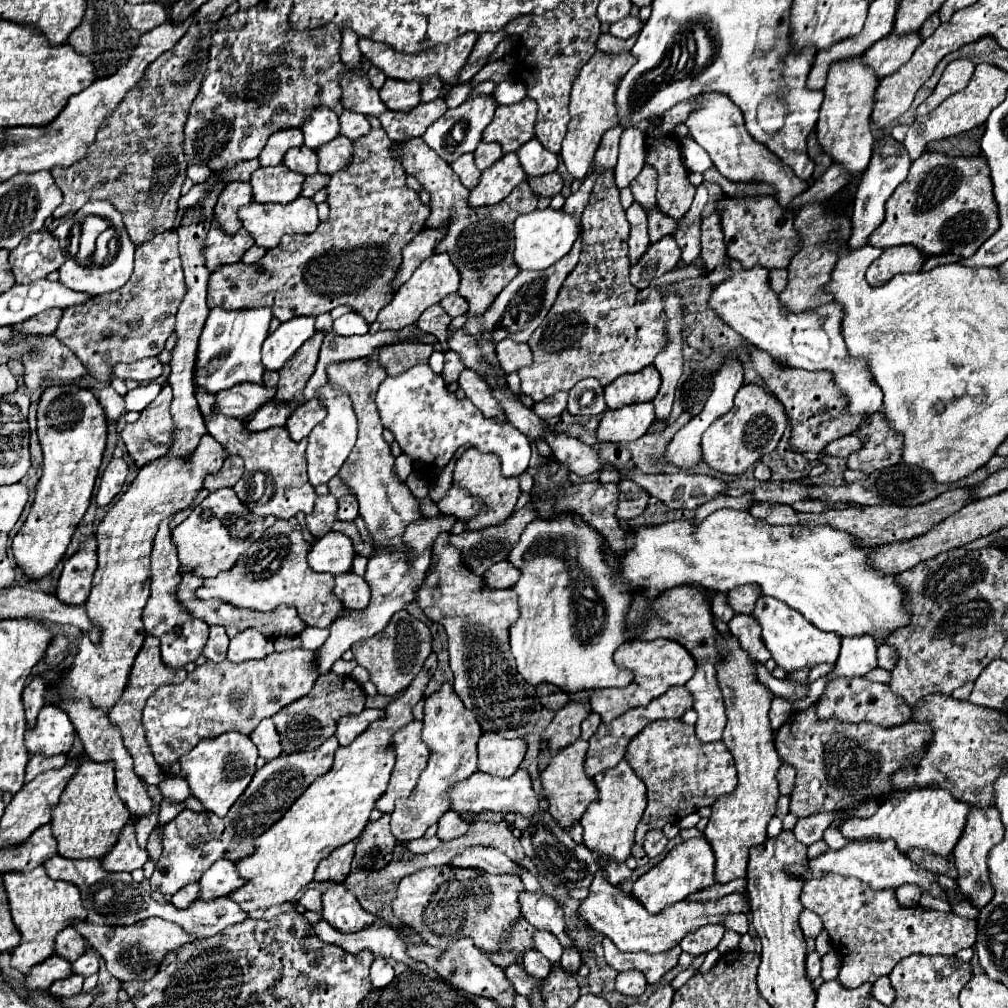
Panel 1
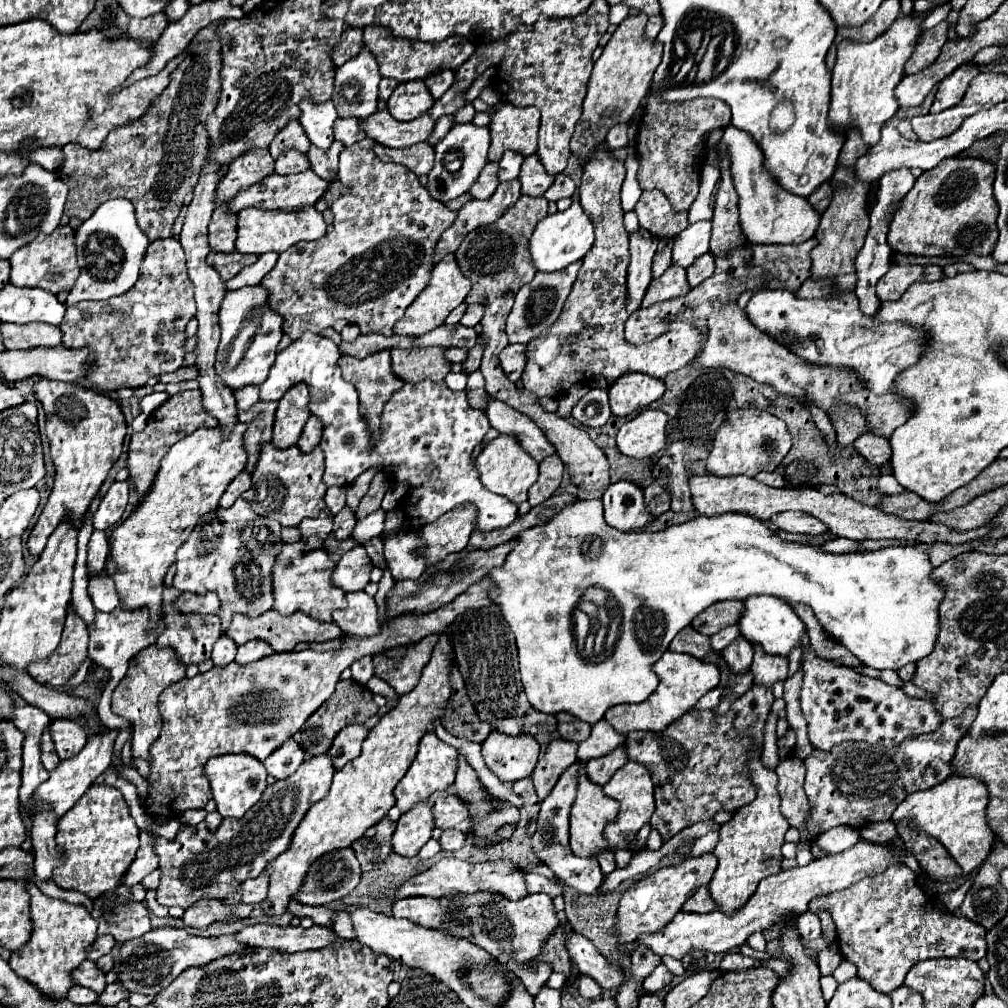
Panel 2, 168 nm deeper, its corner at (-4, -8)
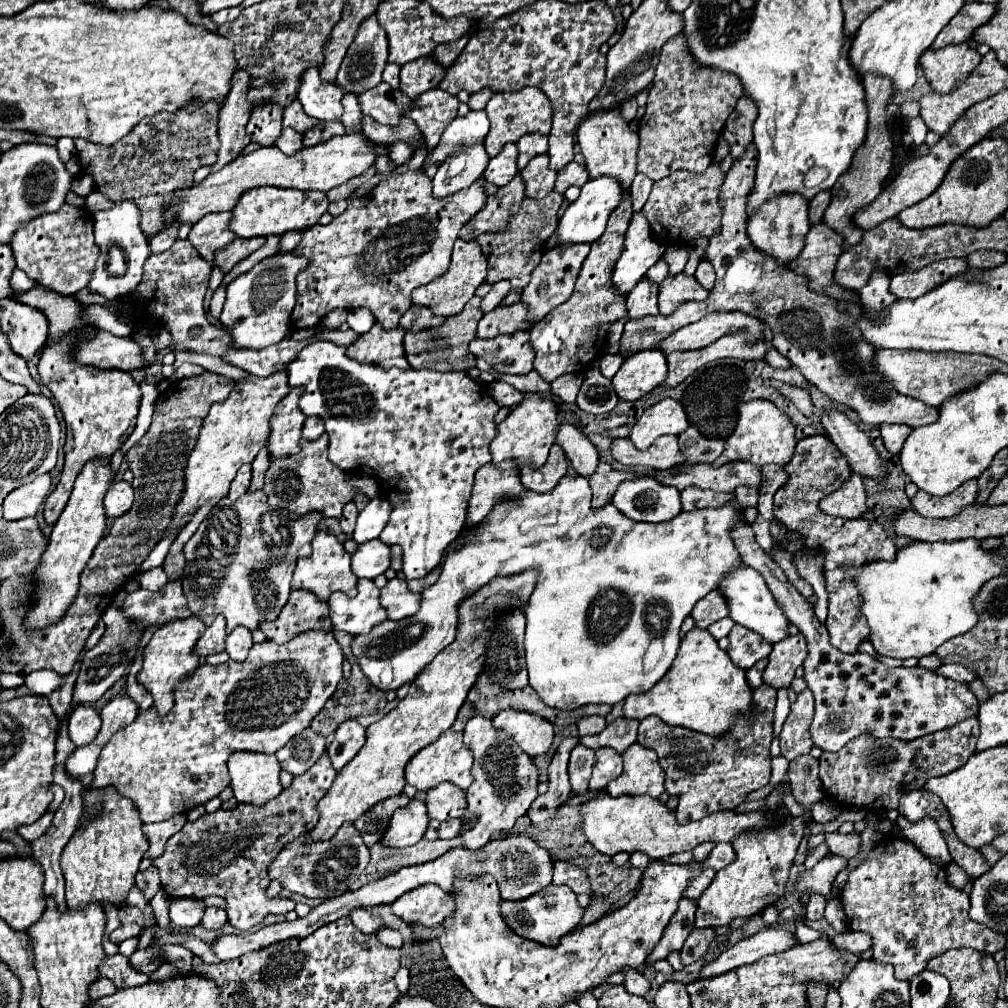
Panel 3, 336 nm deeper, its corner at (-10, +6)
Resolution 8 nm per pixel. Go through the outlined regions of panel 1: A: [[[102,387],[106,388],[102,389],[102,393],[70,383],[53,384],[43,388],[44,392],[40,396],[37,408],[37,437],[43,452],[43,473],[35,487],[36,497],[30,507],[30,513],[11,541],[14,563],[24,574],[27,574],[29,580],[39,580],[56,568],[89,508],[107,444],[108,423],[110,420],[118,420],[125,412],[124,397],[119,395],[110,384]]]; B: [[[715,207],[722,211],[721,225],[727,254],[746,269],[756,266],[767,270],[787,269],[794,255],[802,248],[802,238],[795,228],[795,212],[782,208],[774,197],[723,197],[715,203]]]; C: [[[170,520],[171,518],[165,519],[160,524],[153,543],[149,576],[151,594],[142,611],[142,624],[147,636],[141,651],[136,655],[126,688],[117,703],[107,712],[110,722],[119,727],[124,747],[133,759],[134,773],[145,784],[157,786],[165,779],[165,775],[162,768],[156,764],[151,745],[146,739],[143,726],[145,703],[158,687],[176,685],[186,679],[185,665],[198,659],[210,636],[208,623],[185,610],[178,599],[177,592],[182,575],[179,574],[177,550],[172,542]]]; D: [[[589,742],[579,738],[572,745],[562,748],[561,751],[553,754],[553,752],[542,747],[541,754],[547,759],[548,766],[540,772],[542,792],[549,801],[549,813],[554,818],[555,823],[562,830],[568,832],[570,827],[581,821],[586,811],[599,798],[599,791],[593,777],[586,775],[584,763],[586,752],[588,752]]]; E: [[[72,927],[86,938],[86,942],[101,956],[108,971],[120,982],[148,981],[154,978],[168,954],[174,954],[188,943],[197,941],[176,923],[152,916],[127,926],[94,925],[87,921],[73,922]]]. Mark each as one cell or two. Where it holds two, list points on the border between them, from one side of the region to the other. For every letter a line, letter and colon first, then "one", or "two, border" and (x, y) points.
A: two, border (97, 393), (97, 400), (109, 420)
B: one
C: two, border (147, 635), (153, 635), (158, 639), (161, 659), (168, 666), (172, 668), (183, 667)
D: one
E: one

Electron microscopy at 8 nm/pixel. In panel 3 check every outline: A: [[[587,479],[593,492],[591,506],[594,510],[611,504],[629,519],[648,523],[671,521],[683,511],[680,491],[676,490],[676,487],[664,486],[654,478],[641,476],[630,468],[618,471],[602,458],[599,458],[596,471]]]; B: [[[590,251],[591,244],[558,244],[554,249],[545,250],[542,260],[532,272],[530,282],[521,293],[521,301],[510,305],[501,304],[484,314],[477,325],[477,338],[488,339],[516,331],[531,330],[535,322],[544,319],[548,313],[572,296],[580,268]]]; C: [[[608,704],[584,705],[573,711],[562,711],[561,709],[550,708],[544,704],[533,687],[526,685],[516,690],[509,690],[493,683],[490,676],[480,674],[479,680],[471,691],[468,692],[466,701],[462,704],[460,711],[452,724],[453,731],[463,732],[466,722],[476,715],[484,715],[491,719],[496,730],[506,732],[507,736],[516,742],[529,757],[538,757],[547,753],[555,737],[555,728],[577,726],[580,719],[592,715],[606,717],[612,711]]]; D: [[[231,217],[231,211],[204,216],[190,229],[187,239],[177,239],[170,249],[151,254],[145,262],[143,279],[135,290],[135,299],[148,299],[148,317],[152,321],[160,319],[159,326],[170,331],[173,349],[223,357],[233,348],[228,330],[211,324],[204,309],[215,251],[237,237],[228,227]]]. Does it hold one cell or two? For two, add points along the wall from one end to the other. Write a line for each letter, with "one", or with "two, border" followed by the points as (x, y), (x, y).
A: two, border (641, 476), (625, 480), (615, 490), (611, 497), (611, 503)
B: two, border (521, 299), (527, 306), (528, 317), (535, 321)
C: two, border (491, 720), (503, 708), (516, 708), (543, 716), (555, 727)
D: two, border (187, 239), (189, 244), (207, 262), (212, 264)

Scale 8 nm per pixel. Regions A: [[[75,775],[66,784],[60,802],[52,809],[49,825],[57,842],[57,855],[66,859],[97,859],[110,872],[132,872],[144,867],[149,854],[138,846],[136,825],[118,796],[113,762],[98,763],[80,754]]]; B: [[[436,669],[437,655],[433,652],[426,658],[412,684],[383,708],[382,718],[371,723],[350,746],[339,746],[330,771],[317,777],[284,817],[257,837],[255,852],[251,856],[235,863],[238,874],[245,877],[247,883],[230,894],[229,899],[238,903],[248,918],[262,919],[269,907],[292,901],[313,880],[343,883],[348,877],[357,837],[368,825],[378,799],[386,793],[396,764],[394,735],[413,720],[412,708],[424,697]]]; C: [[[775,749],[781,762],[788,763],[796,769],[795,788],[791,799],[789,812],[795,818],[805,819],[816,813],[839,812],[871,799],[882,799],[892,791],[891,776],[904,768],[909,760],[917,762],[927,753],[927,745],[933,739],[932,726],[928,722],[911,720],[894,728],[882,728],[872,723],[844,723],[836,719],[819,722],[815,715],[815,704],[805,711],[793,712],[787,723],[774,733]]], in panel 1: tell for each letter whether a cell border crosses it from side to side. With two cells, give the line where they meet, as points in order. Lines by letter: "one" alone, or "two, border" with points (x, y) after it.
A: two, border (130, 819), (121, 828), (117, 840), (101, 860)
B: two, border (356, 840), (349, 840), (330, 852), (316, 866), (313, 879)
C: one

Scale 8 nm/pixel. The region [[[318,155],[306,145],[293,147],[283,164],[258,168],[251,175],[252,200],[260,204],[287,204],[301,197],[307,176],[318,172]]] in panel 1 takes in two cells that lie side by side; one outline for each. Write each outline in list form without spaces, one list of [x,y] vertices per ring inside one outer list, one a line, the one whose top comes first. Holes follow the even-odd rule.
[[[306,145],[293,147],[284,155],[283,164],[295,173],[303,173],[310,176],[318,172],[318,155],[315,149],[310,149]]]
[[[286,165],[258,168],[251,175],[252,200],[260,204],[287,204],[301,197],[307,175],[290,171]]]

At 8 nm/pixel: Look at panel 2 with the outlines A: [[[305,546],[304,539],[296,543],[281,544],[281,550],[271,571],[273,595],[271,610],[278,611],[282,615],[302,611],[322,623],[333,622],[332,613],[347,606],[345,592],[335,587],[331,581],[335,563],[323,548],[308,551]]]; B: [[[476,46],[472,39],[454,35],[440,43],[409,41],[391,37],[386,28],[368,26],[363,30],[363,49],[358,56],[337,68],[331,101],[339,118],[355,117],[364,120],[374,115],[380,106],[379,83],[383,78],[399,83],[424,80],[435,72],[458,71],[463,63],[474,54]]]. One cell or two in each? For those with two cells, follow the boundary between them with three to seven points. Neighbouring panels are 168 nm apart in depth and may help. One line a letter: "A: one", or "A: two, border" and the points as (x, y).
A: one
B: two, border (363, 48), (365, 47), (375, 59), (378, 72), (382, 78)

